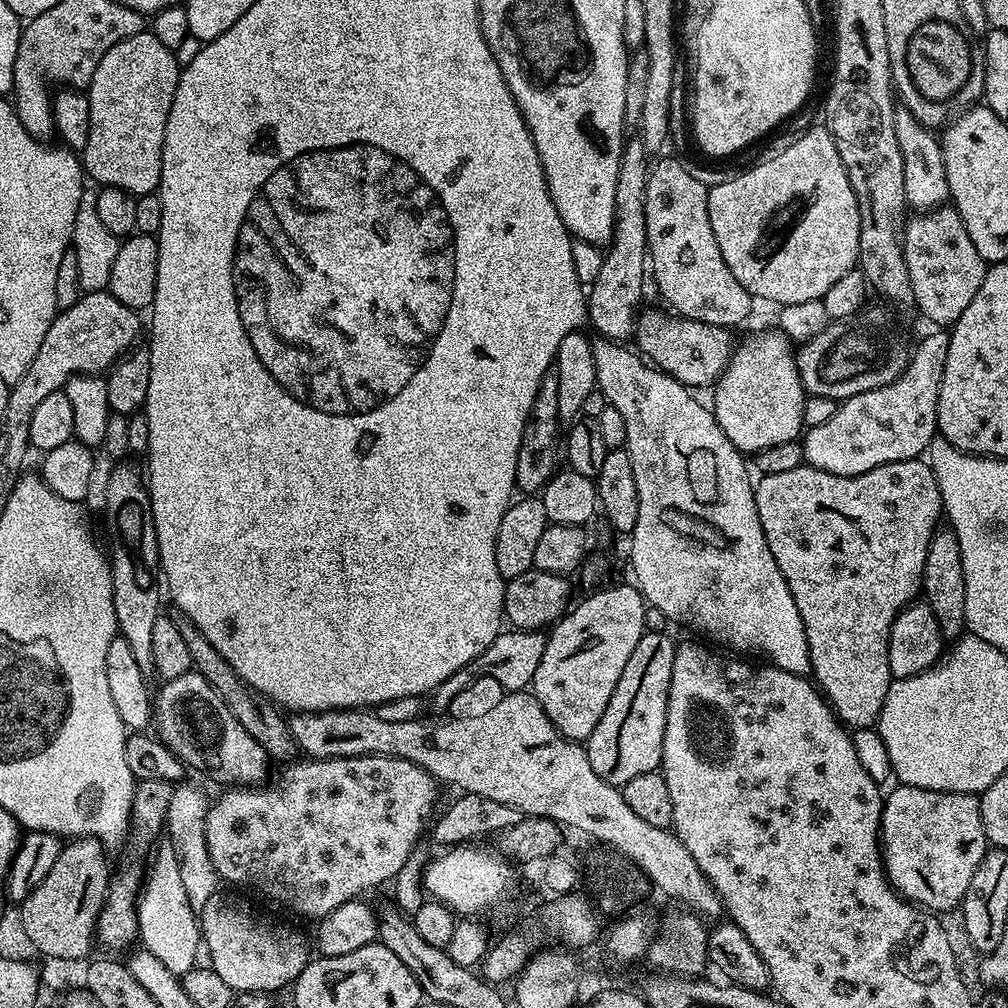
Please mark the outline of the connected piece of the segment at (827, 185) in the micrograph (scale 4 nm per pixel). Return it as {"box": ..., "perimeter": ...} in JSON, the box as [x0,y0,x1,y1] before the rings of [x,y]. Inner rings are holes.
{"box":[708,126,860,306],"perimeter":[[[819,126],[820,128],[812,128],[809,132],[804,132],[797,138],[790,146],[786,146],[786,154],[782,154],[777,151],[773,154],[769,160],[764,160],[757,166],[753,172],[744,172],[741,176],[736,176],[733,180],[724,180],[721,184],[711,185],[708,188],[708,213],[710,214],[710,226],[714,230],[714,238],[718,242],[718,250],[722,250],[722,258],[726,262],[726,266],[730,266],[730,274],[740,277],[740,285],[748,292],[748,295],[760,300],[773,300],[776,306],[783,306],[786,304],[797,304],[798,302],[810,302],[811,300],[823,297],[826,290],[830,290],[830,286],[834,286],[834,282],[838,282],[838,278],[842,278],[842,274],[853,271],[857,267],[858,257],[860,251],[858,250],[859,242],[859,228],[860,228],[860,212],[858,211],[858,199],[855,190],[850,184],[850,178],[846,174],[846,170],[843,168],[842,159],[840,159],[838,150],[835,148],[834,138],[831,137],[827,127]],[[780,170],[808,170],[808,176],[812,182],[816,182],[816,192],[818,192],[818,202],[816,206],[812,208],[810,216],[804,218],[804,222],[798,226],[798,230],[794,232],[792,240],[784,246],[784,250],[778,254],[778,256],[768,256],[768,260],[756,260],[760,252],[760,246],[756,242],[760,242],[760,234],[758,234],[758,228],[760,228],[760,194],[766,194],[768,188],[772,188],[772,182],[774,178],[780,178]]]}

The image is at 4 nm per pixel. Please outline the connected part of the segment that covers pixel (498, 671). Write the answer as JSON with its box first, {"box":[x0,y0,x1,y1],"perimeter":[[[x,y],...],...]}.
{"box":[430,630,545,713],"perimeter":[[[536,630],[501,632],[478,659],[472,660],[466,667],[456,671],[450,678],[432,690],[430,699],[432,699],[433,708],[438,712],[445,713],[449,709],[451,700],[460,691],[466,689],[472,680],[484,675],[496,679],[506,692],[523,691],[531,683],[534,670],[538,668],[538,662],[541,661],[542,654],[545,652],[545,642],[545,635]]]}

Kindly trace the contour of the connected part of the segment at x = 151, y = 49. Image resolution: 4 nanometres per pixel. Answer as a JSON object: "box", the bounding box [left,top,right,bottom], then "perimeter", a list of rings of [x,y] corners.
{"box":[82,30,181,198],"perimeter":[[[145,30],[118,42],[98,62],[92,80],[86,89],[90,106],[90,130],[82,151],[82,167],[100,186],[118,186],[139,198],[155,193],[160,186],[160,159],[166,134],[166,118],[174,102],[176,87],[180,81],[181,65],[176,65],[177,53],[162,46],[151,31]]]}

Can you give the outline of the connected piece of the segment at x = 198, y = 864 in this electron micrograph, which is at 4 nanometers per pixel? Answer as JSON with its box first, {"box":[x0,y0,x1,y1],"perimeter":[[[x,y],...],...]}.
{"box":[165,782,220,913],"perimeter":[[[184,782],[177,785],[171,794],[170,806],[167,808],[165,820],[166,833],[168,832],[168,846],[171,848],[178,862],[178,870],[185,887],[186,896],[190,901],[191,910],[200,913],[210,897],[217,893],[216,886],[220,884],[219,876],[210,862],[209,850],[205,842],[204,814],[206,802],[199,792]]]}

